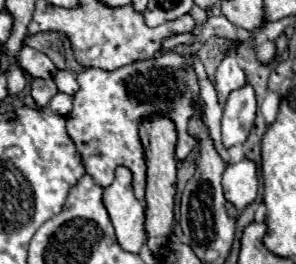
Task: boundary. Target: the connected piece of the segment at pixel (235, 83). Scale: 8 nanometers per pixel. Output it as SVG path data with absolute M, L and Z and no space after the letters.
M228 49L220 67L216 69L216 93L218 93L220 105L226 103L226 97L230 91L244 85L244 79L246 79L246 75L236 61L236 53L232 49Z

